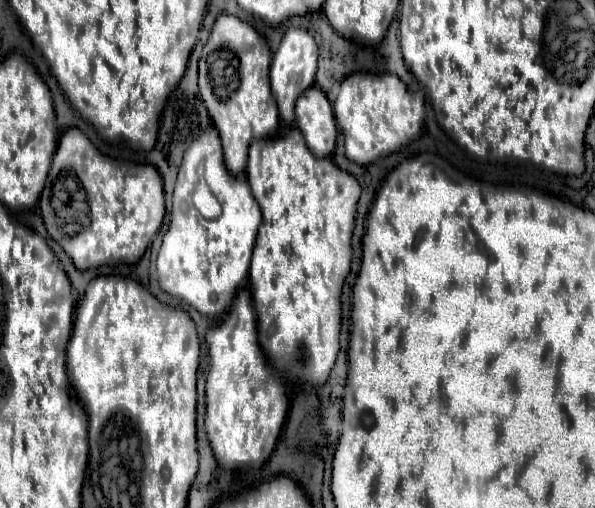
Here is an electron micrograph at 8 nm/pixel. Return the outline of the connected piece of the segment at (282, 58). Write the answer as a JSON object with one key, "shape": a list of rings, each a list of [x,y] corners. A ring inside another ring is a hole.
{"shape":[[[289,28],[279,44],[279,50],[273,56],[273,64],[271,64],[271,90],[273,96],[279,104],[279,112],[281,112],[281,120],[291,124],[295,120],[293,114],[293,106],[295,100],[301,92],[305,92],[309,86],[313,86],[315,82],[315,70],[317,70],[317,44],[313,40],[313,36],[305,30],[305,28]]]}

